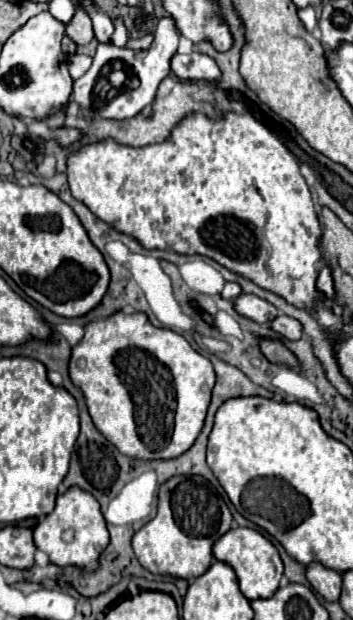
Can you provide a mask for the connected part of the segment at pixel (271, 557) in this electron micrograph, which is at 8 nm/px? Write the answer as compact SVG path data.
M232 528L214 542L212 554L216 560L226 562L228 566L234 568L234 572L238 576L240 590L248 600L268 598L276 592L282 572L284 572L284 566L282 566L276 546L270 540L266 540L260 532L256 532L252 528Z

